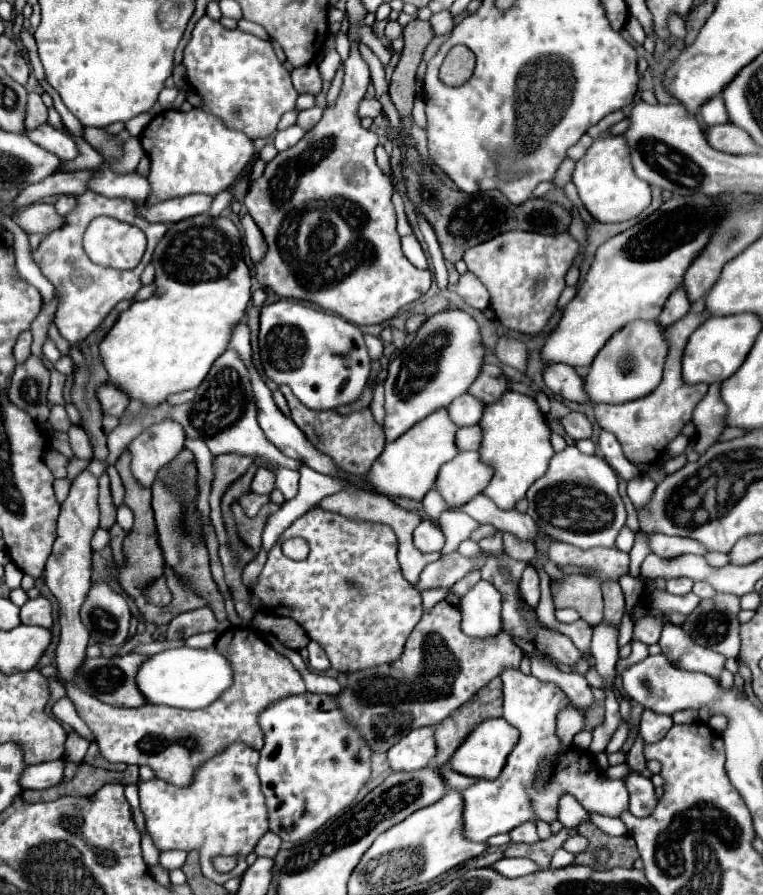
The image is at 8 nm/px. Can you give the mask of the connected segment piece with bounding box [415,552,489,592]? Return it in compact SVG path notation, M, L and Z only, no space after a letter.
M451 552L451 554L443 554L437 562L427 564L427 568L423 568L421 576L419 576L419 584L415 584L415 588L419 592L427 590L427 588L449 588L455 582L459 582L463 576L467 576L473 570L481 570L485 560L489 558L487 552L479 552L475 558L465 558L459 552Z

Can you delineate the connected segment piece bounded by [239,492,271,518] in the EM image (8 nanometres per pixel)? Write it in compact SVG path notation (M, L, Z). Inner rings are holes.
M249 492L247 496L243 496L243 498L239 500L239 504L243 506L243 510L245 510L245 514L247 514L249 518L255 518L257 512L261 510L261 506L265 506L267 502L271 502L269 496L259 496L259 494L255 494L255 492Z

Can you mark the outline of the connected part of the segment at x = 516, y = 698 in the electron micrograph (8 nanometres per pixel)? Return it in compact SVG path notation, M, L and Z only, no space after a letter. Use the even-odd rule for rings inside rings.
M507 670L503 680L503 718L519 730L519 742L507 756L501 774L495 780L477 780L463 790L465 800L465 832L469 840L485 842L489 836L511 832L523 822L547 822L557 820L557 806L563 794L571 794L589 814L619 818L627 810L629 794L623 780L609 778L593 760L589 750L565 750L557 736L557 714L567 706L573 706L565 692L553 682L535 680L521 670ZM549 764L549 778L537 788L537 778L543 766Z

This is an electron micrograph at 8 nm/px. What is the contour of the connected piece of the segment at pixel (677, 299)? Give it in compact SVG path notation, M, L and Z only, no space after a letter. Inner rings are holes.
M679 288L679 290L675 290L675 292L671 294L671 298L667 300L667 304L665 304L665 308L663 308L661 316L659 316L659 326L661 326L661 328L669 328L669 326L675 324L677 320L685 318L687 312L689 312L689 300L687 300L683 288Z

